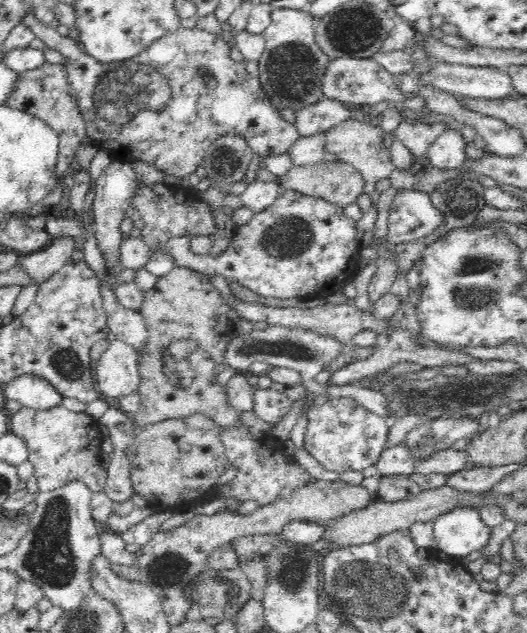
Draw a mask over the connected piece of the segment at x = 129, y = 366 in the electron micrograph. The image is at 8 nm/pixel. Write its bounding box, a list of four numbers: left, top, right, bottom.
[96,338,139,399]

